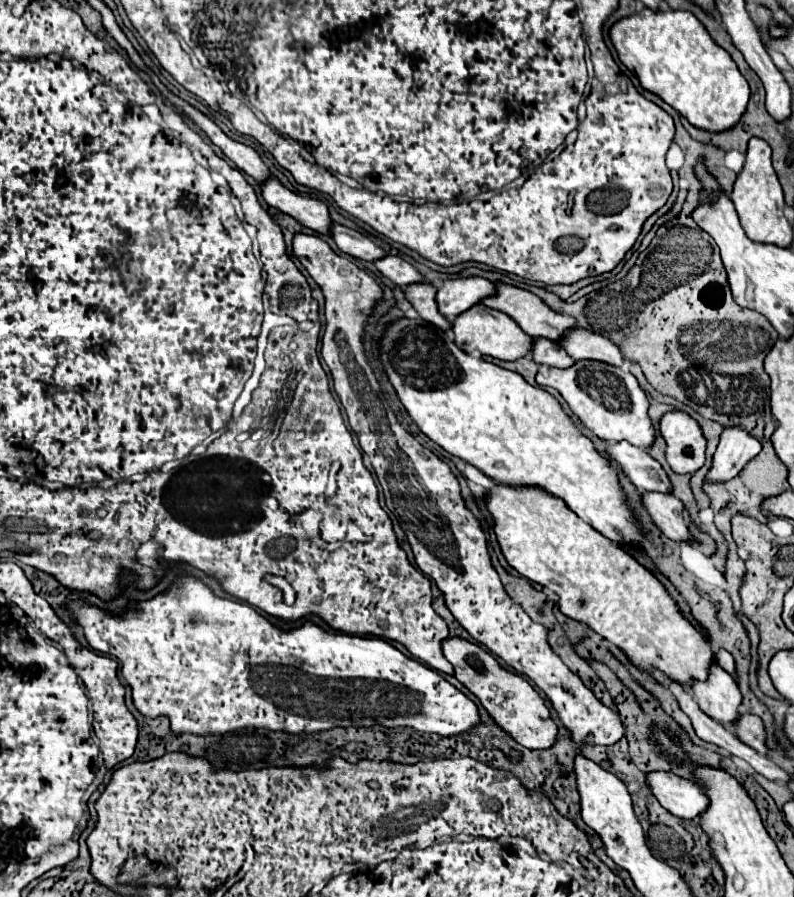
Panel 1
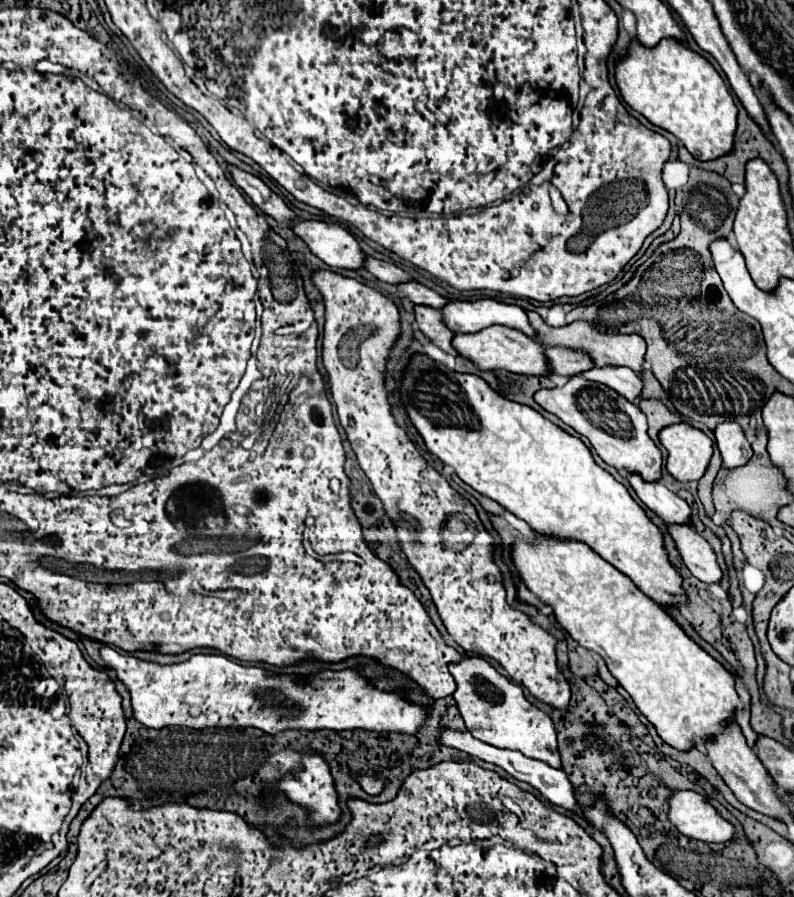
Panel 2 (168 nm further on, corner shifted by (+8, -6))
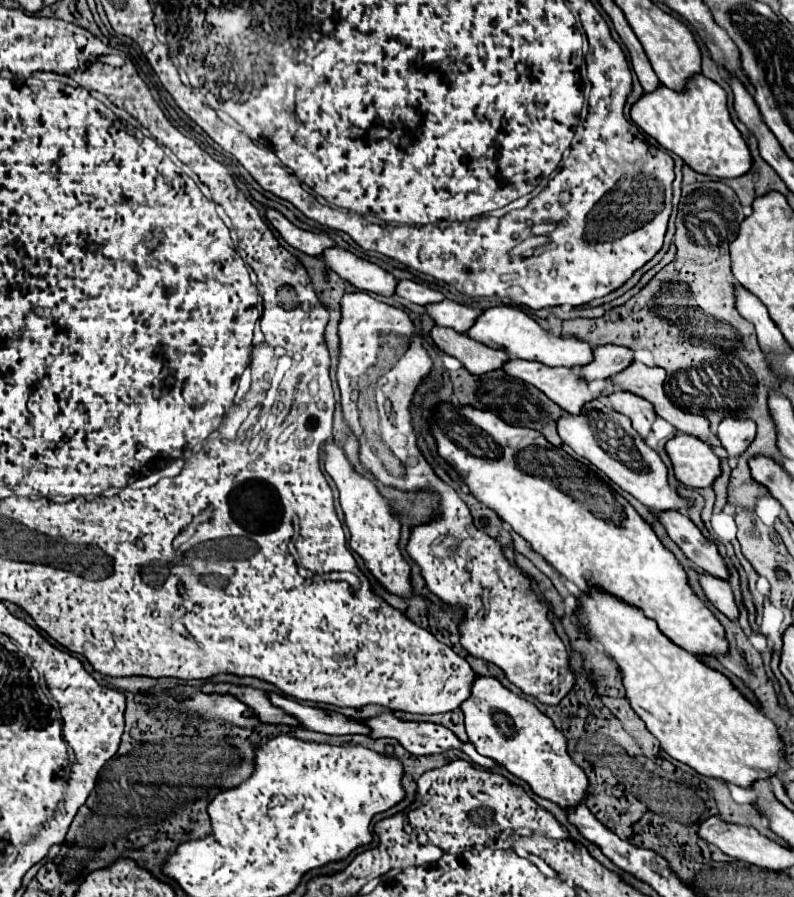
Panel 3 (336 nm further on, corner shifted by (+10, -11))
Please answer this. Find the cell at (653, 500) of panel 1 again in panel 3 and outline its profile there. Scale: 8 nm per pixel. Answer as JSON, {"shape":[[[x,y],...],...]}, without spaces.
{"shape":[[[698,570],[698,580],[700,580],[700,586],[706,594],[706,598],[722,612],[726,614],[728,618],[736,618],[738,616],[738,608],[734,604],[734,598],[732,598],[732,590],[730,590],[730,584],[728,582],[722,582],[722,578],[710,578],[710,574],[706,574],[704,570]]]}

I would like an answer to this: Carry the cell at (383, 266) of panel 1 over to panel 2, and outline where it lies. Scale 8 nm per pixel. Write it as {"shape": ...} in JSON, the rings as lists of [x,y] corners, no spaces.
{"shape":[[[410,281],[410,283],[404,283],[404,285],[398,285],[400,291],[406,293],[406,297],[414,303],[414,305],[428,305],[432,309],[442,309],[444,305],[448,305],[450,299],[442,297],[440,293],[416,283],[416,281]]]}

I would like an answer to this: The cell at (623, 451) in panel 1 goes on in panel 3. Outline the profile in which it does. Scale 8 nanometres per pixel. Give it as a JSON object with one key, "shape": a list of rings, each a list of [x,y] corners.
{"shape":[[[664,510],[656,516],[658,522],[666,528],[668,536],[680,546],[688,560],[692,560],[698,568],[728,580],[728,568],[722,556],[716,550],[716,544],[706,540],[696,524],[678,510]]]}

